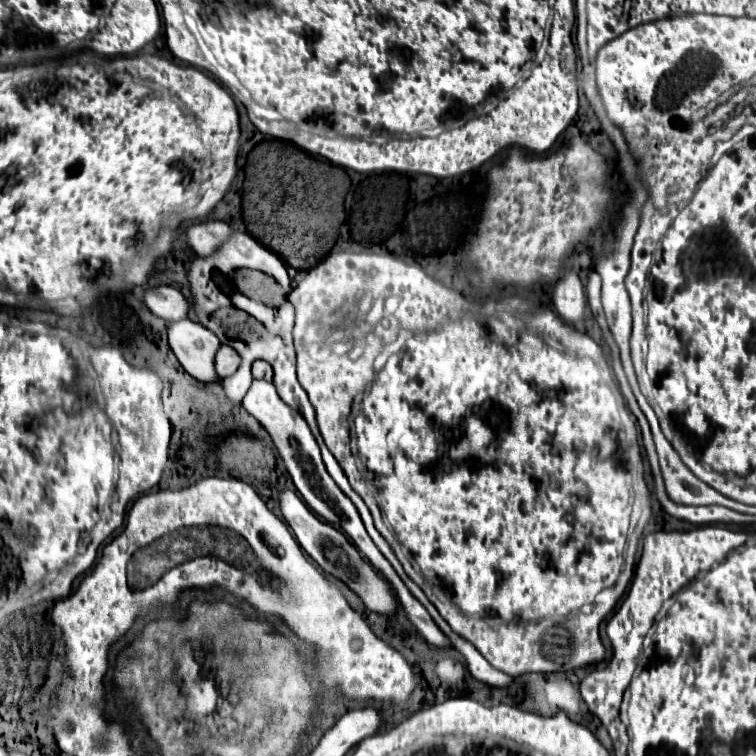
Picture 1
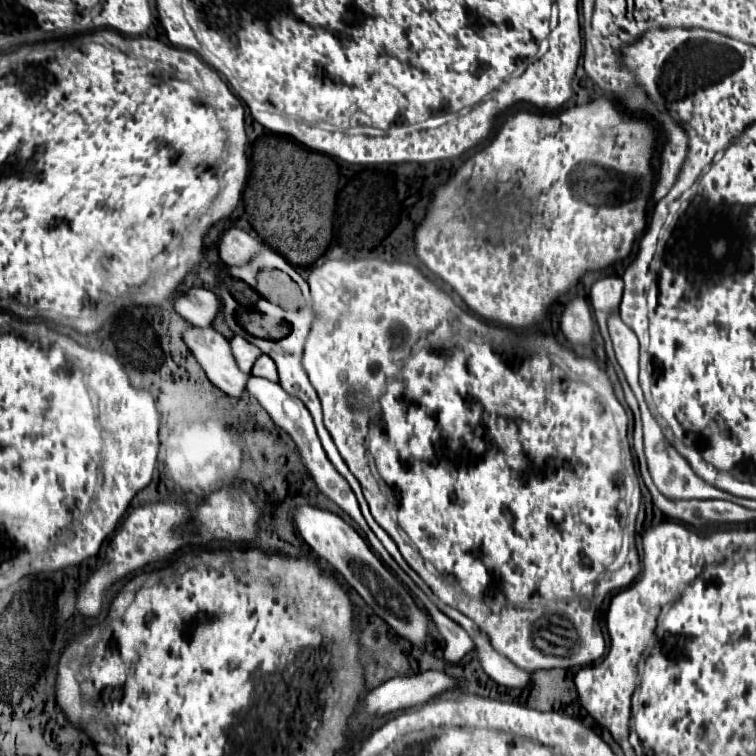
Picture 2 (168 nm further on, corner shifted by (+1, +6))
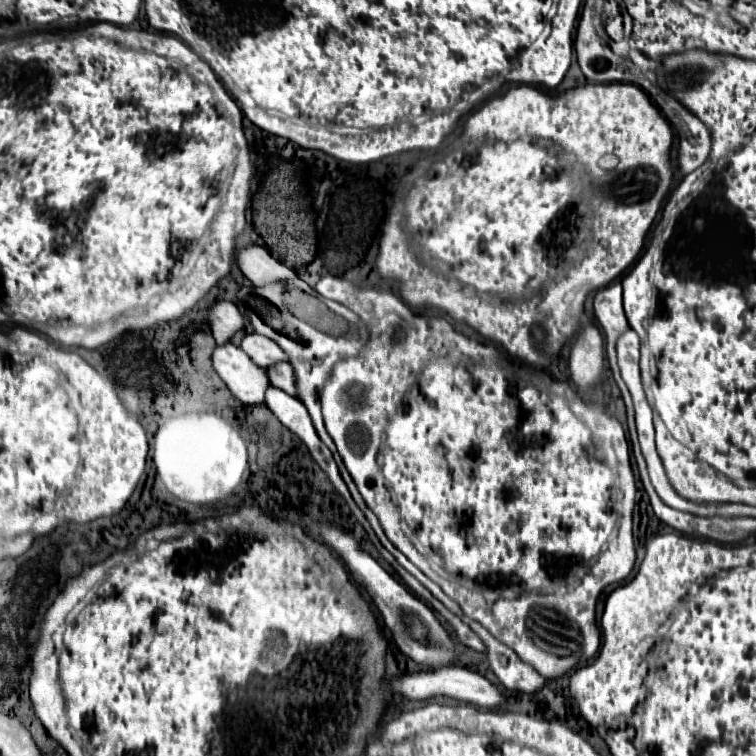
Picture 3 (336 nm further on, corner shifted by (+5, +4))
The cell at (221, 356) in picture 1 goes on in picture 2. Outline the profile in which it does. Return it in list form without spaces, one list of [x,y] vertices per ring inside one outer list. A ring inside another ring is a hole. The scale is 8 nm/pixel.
[[[235,335],[235,337],[231,339],[231,349],[233,349],[233,353],[235,353],[235,359],[237,359],[241,371],[245,371],[245,373],[249,373],[251,367],[253,367],[253,363],[263,355],[263,353],[259,353],[259,349],[257,349],[255,345],[251,345],[251,343],[249,343],[245,337],[241,337],[241,335]]]

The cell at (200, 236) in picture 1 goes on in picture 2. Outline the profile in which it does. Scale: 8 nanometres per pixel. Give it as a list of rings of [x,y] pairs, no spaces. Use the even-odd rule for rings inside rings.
[[[227,229],[219,245],[219,255],[227,265],[247,265],[263,249],[261,241],[241,229]]]

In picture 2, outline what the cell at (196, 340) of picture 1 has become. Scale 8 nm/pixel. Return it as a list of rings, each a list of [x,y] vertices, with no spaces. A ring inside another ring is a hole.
[[[191,327],[185,331],[183,339],[213,385],[231,397],[243,395],[249,375],[235,365],[231,345],[219,331],[211,327]]]

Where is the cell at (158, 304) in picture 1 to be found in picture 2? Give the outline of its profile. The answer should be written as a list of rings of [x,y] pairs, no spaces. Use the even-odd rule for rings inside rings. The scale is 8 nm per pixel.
[[[189,289],[175,299],[177,313],[195,327],[211,327],[221,311],[219,297],[209,289]]]

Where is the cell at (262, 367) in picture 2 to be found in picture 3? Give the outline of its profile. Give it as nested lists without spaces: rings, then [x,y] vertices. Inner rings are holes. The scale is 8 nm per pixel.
[[[275,363],[273,367],[267,369],[267,377],[273,387],[283,389],[289,395],[295,395],[295,381],[289,363]]]

